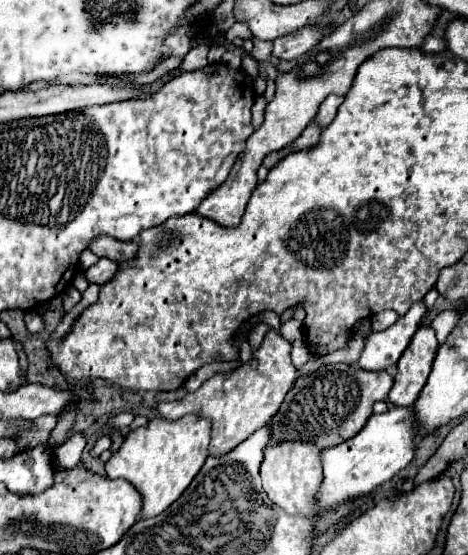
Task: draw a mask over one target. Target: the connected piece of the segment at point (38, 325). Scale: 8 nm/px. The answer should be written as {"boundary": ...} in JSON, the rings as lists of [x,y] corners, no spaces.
{"boundary":[[[27,313],[25,315],[25,325],[27,325],[27,331],[29,333],[37,333],[43,329],[43,319],[39,313]]]}

